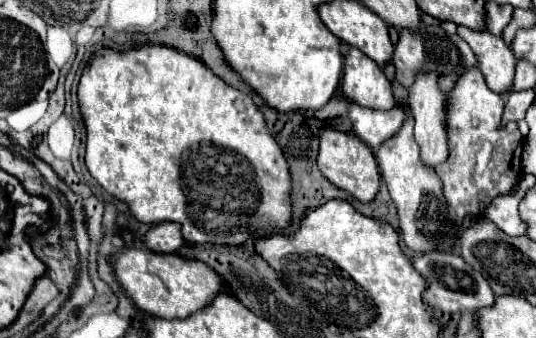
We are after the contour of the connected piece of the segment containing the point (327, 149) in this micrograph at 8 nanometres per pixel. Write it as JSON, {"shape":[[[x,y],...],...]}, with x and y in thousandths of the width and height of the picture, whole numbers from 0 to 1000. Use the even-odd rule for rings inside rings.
{"shape":[[[606,382],[599,393],[599,435],[595,435],[591,482],[595,482],[599,512],[625,553],[647,565],[651,577],[659,577],[670,595],[692,595],[707,565],[711,518],[707,518],[700,459],[696,459],[692,435],[685,423],[677,423],[674,411],[666,411],[666,399],[659,399],[659,393],[636,393],[625,382]]]}

